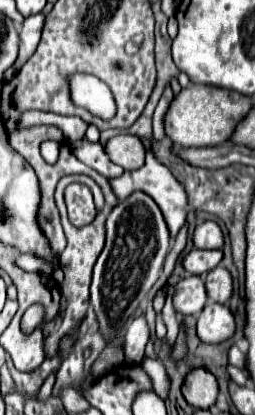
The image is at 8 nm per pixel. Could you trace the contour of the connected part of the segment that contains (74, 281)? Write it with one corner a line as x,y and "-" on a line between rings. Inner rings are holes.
71,175
71,177
61,177
61,181
57,183
55,190
55,201
57,201
57,207
61,211
61,225
63,225
63,231
65,231
65,237
67,237
67,247
65,251
59,255
61,259
61,269
65,273
65,279
61,283
61,311
57,313
57,319
53,319
53,323
44,322
44,307
39,307
39,305
33,305
29,307
24,313
21,321
21,330
25,334
30,334
36,327
43,325
43,333
45,336
45,351
47,351
47,357
57,357
57,347
59,347
59,339
73,331
75,327
79,327
81,319
85,317
85,311
87,311
87,301
89,301
89,283
91,283
91,271
93,271
93,265
99,257
99,253
103,251
103,243
105,243
106,231
105,231
105,221
106,221
106,212
105,208
105,198
99,185
87,177
87,175
-
69,183
83,183
91,189
93,193
94,203
99,209
99,215
95,217
95,221
87,227
73,227
69,223
69,218
67,211
65,211
65,200
64,200
64,191
69,185

